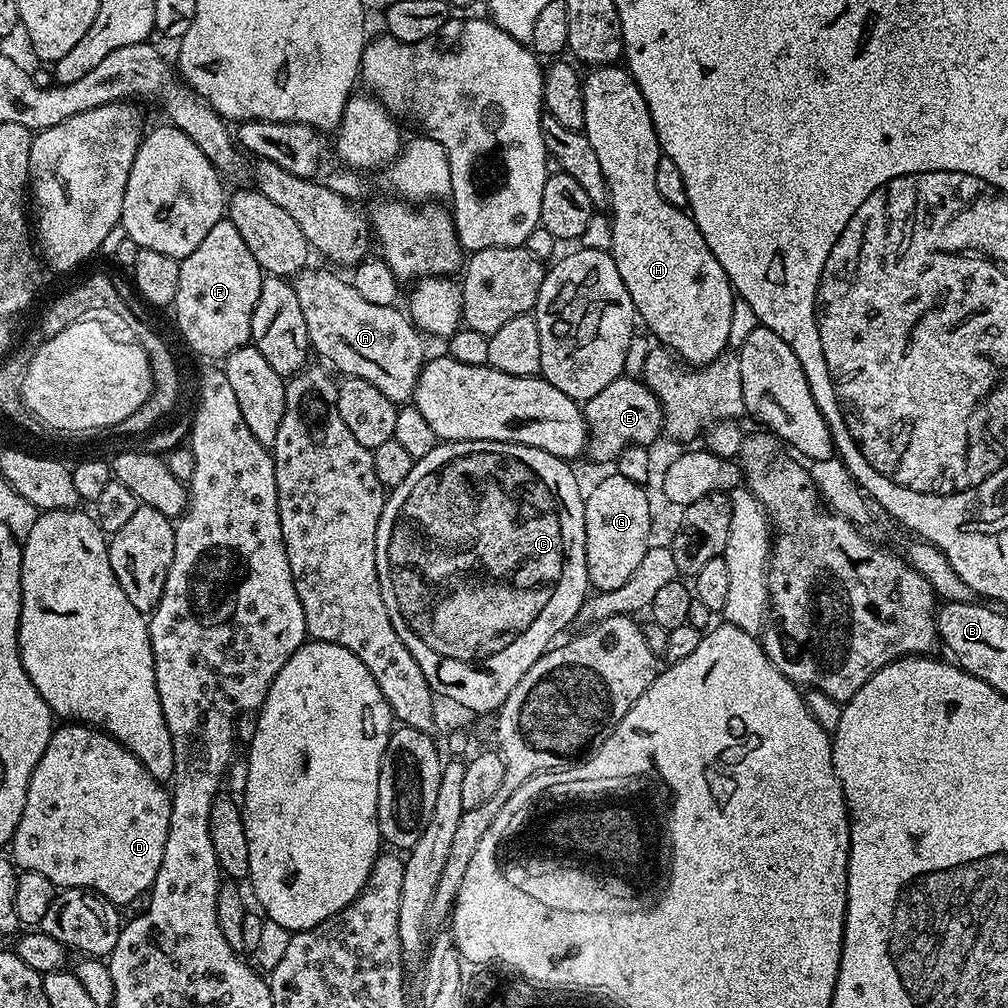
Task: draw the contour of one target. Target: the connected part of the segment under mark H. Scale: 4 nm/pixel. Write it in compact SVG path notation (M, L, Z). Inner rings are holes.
M605 64L591 69L589 76L583 77L584 105L586 106L586 122L583 133L587 136L590 146L594 146L594 154L598 154L598 163L602 166L602 178L606 178L608 187L608 202L610 213L612 212L612 245L610 251L614 258L614 266L618 266L618 274L622 274L622 282L626 282L626 290L630 290L630 298L636 307L636 315L649 328L647 331L653 337L657 336L659 343L663 347L671 348L685 364L693 366L703 366L709 364L714 358L718 358L728 348L728 335L730 334L730 314L732 313L732 301L734 293L732 284L728 280L726 270L718 266L718 258L710 254L710 246L706 246L706 238L698 230L696 223L692 221L691 215L685 209L678 206L670 206L662 194L658 194L658 185L654 182L654 170L658 170L658 162L662 155L660 143L654 130L654 122L650 118L650 110L646 106L646 98L642 98L642 90L634 82L634 78L628 72L627 67L616 64Z

